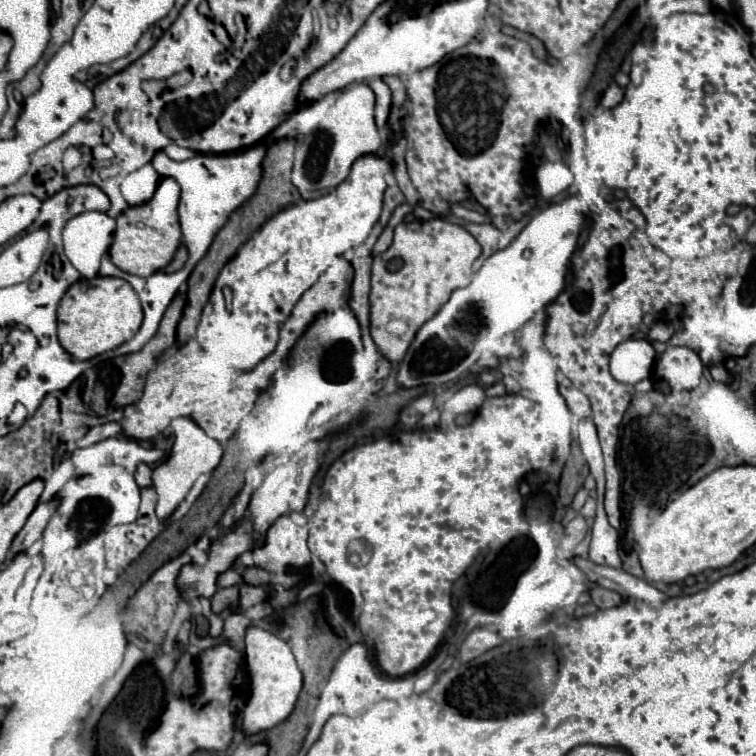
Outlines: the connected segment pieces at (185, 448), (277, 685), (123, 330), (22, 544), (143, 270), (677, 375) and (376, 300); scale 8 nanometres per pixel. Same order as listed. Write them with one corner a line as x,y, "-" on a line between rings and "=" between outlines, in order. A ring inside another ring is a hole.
176,418
172,422
172,430
176,430
176,440
170,452
170,458
166,462
162,462
158,468
154,468
152,472
152,480
154,480
154,490
158,494
158,506
156,506
156,516
160,520
166,520
176,506
186,498
186,494
190,492
192,484
196,482
196,478
200,474
208,474
212,472
220,458
222,458
222,446
208,438
206,432
190,418
=
250,626
246,630
246,664
250,670
250,700
244,708
242,716
242,732
244,736
256,734
260,730
270,730
276,724
284,722
298,698
298,692
302,688
302,674
296,666
296,660
290,652
290,646
280,640
276,634
264,630
262,626
=
96,276
92,280
80,278
68,288
60,302
58,340
76,360
90,360
128,342
138,332
142,316
140,298
126,280
114,276
=
56,498
48,500
48,502
38,502
38,506
34,508
34,512
28,516
26,524
22,526
22,530
16,534
10,552
18,554
18,552
26,552
44,532
44,526
48,524
48,520
52,518
52,512
56,512
=
164,178
158,184
152,200
148,200
148,204
130,206
116,218
110,258
120,270
136,276
150,276
158,270
164,270
170,264
178,246
182,244
182,232
176,212
178,200
180,200
180,186
176,184
174,178
=
670,346
666,352
660,354
656,362
656,376
668,380
670,386
680,390
696,388
702,376
702,362
698,354
690,348
=
440,218
426,222
414,220
396,226
392,246
374,258
370,290
370,336
386,360
400,364
420,326
440,310
454,290
470,284
485,261
480,260
480,252
482,248
470,232
-
398,260
402,262
402,268
394,270
-
394,318
408,324
406,334
394,336
386,332
386,324

